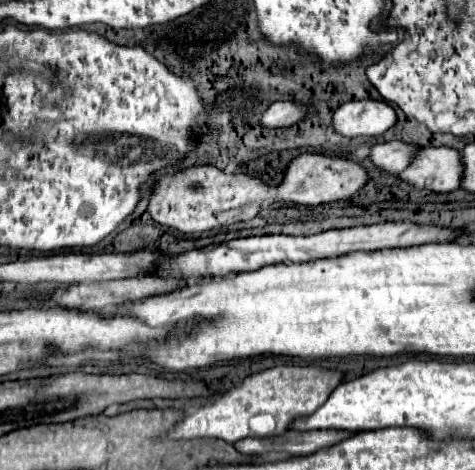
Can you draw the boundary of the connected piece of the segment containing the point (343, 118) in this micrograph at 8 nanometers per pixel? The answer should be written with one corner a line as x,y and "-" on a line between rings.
351,100
333,112
333,132
343,138
381,136
395,122
395,110
379,100

